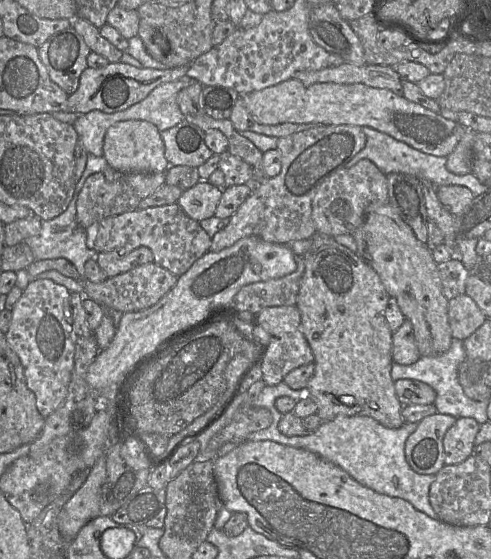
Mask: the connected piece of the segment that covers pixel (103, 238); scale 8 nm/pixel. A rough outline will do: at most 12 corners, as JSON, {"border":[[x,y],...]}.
{"border":[[177,203],[107,217],[85,232],[98,253],[148,247],[178,277],[209,251]]}

